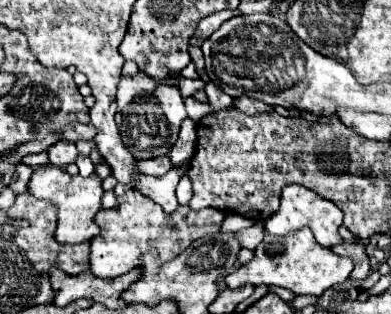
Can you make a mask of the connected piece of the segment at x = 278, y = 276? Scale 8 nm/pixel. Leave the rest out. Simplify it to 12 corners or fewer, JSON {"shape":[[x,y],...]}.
{"shape":[[309,227],[267,233],[259,285],[319,297],[343,283],[349,257],[317,245]]}

